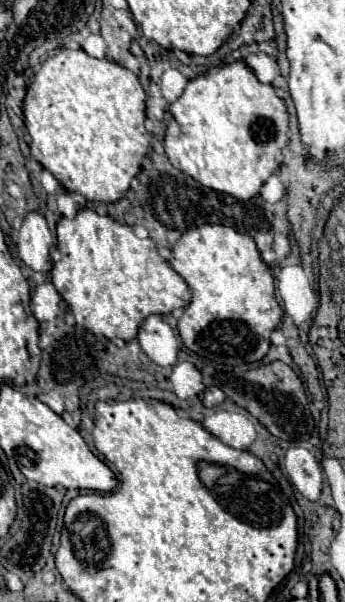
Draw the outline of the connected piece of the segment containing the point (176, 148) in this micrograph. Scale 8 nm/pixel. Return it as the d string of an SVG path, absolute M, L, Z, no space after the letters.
M243 60L231 62L213 74L219 78L207 78L199 74L189 80L185 92L169 106L165 152L175 168L189 174L199 184L217 192L231 194L239 200L249 200L259 194L265 180L279 168L279 162L275 158L283 158L283 148L287 146L287 108L275 94L273 86L259 82L253 70L249 70Z

